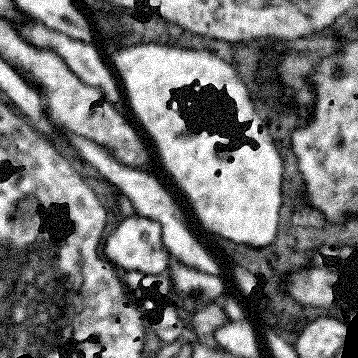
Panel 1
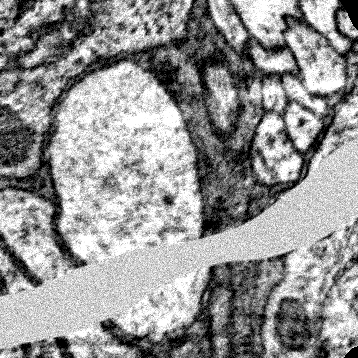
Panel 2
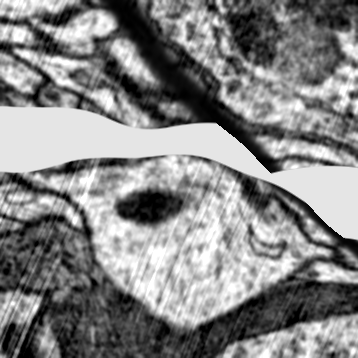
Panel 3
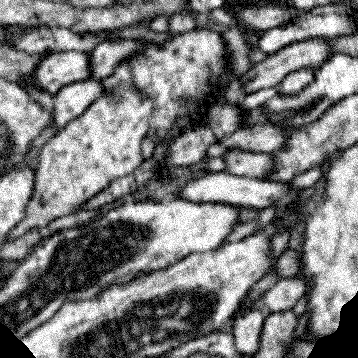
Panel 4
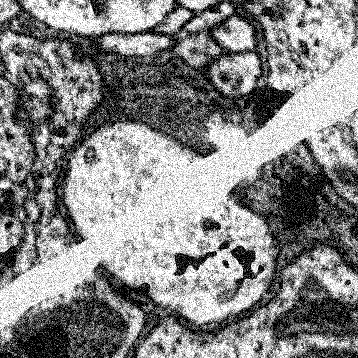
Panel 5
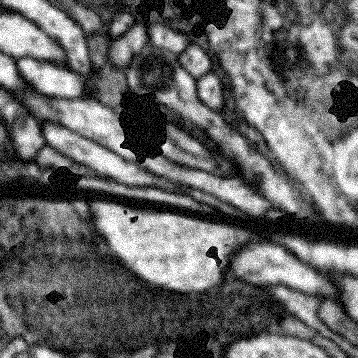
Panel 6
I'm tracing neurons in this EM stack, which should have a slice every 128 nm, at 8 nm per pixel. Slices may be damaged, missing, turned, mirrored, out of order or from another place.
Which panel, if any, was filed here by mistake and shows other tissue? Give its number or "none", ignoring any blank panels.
4

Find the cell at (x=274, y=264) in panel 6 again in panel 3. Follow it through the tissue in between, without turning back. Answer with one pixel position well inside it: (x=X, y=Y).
(x=325, y=272)

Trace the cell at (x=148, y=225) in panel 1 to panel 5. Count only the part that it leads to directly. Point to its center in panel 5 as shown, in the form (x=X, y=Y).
(x=232, y=75)

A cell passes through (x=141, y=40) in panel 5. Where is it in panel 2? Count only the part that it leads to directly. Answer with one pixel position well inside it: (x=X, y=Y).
(x=220, y=13)

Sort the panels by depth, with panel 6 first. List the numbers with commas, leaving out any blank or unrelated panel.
6, 3, 1, 2, 5

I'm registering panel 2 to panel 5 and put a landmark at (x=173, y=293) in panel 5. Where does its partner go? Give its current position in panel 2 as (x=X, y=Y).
(x=82, y=197)

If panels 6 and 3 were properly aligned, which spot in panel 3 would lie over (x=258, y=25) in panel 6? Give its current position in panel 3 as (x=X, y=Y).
(x=211, y=9)

